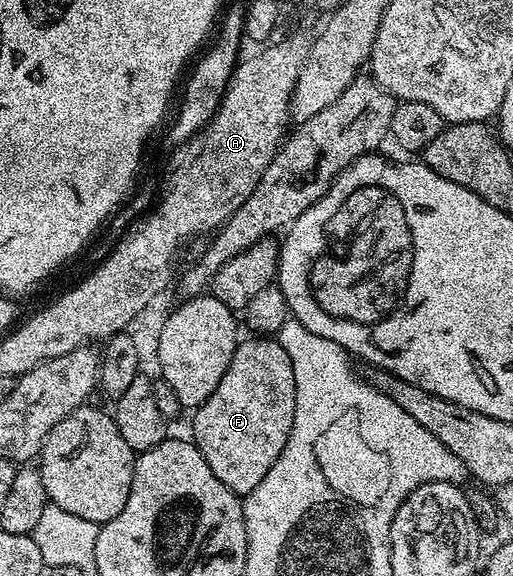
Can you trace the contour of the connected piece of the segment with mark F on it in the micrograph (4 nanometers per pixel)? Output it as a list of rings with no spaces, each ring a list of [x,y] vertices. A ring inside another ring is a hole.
[[[278,338],[254,339],[258,340],[243,339],[239,343],[232,354],[232,362],[228,362],[228,370],[224,370],[224,378],[220,378],[220,386],[216,386],[210,397],[192,412],[195,426],[193,444],[200,454],[204,454],[204,462],[212,466],[212,474],[216,474],[216,478],[220,478],[220,482],[224,482],[224,486],[228,486],[228,490],[235,492],[239,498],[256,490],[264,474],[272,470],[272,462],[280,458],[288,442],[296,410],[295,357],[290,357],[289,350],[276,340]]]

